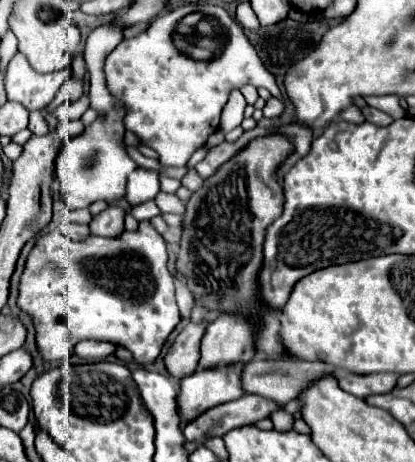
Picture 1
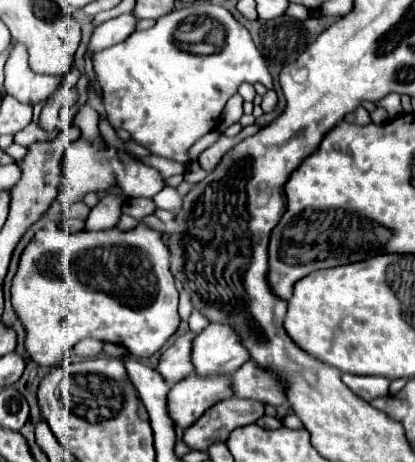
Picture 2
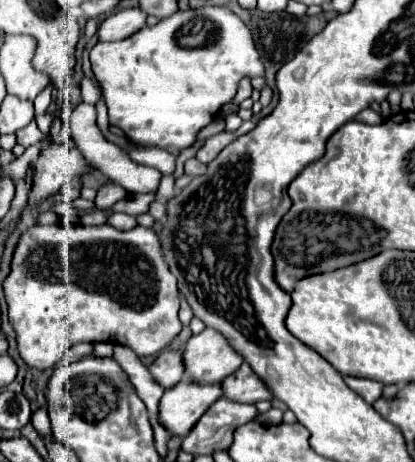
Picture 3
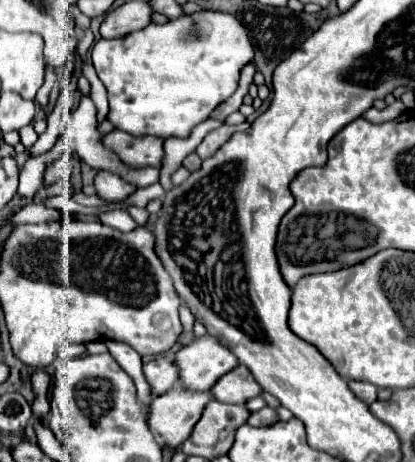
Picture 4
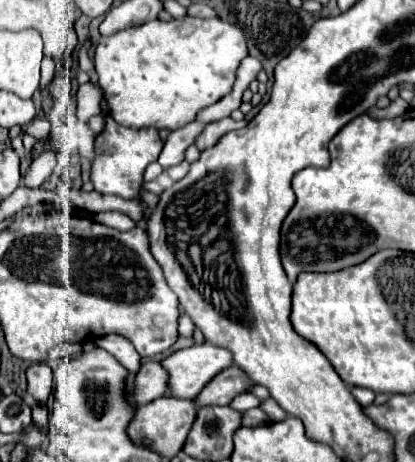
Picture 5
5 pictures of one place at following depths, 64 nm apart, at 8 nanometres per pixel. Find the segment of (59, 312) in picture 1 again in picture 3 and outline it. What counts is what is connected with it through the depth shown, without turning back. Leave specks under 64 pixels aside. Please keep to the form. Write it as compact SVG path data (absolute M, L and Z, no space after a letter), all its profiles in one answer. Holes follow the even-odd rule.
M36 224L20 236L2 290L8 304L10 324L16 332L18 352L30 368L52 368L62 360L64 352L78 342L124 344L138 356L152 356L168 348L182 330L182 322L178 320L180 298L176 278L164 264L158 234L144 226L122 232L108 224Z

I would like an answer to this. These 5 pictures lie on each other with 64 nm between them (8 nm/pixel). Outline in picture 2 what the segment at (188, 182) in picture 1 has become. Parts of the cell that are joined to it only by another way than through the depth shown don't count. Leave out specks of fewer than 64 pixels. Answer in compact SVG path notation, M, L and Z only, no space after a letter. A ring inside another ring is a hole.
M194 160L194 162L188 162L186 164L186 172L184 172L184 180L190 182L190 184L196 184L200 182L208 172L204 168L200 168L200 164Z

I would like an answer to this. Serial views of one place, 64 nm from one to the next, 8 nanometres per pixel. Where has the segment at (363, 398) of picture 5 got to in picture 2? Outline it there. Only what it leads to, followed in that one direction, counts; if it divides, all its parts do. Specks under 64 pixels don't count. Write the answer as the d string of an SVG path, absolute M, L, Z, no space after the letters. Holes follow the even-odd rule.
M342 376L342 380L348 384L348 388L356 394L360 394L360 398L364 398L366 402L372 402L378 396L388 394L388 380L380 378L380 376Z

